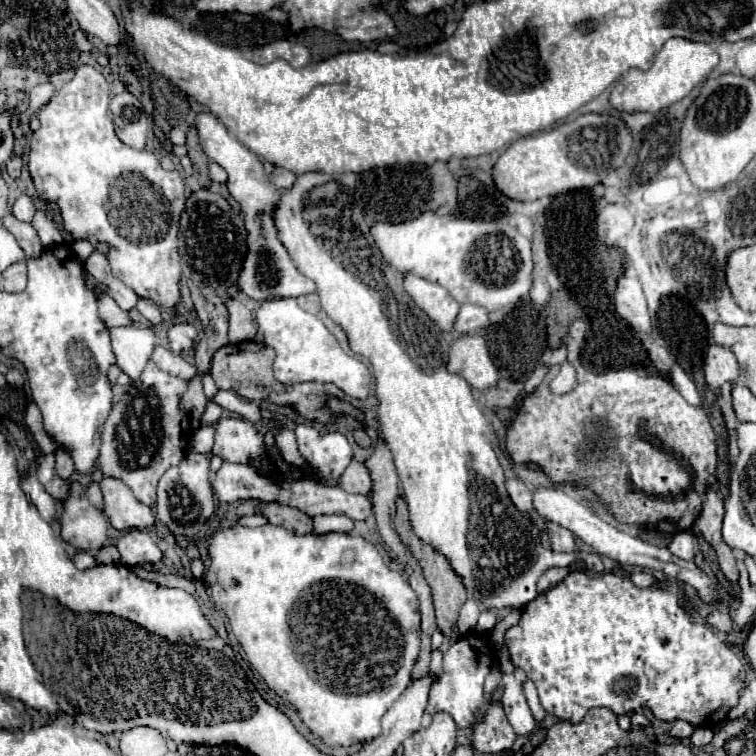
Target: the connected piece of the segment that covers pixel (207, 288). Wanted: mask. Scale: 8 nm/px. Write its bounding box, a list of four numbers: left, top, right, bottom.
[179,189,247,429]

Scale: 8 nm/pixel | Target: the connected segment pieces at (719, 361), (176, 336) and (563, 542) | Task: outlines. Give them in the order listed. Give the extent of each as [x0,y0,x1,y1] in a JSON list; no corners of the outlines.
[[705,345,739,389],[169,323,197,353],[531,513,575,553]]

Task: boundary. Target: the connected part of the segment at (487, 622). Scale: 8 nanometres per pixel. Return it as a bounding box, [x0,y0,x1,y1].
[477,611,497,633]

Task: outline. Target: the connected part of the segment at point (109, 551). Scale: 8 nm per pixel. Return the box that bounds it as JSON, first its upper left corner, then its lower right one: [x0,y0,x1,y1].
[97,545,121,563]

